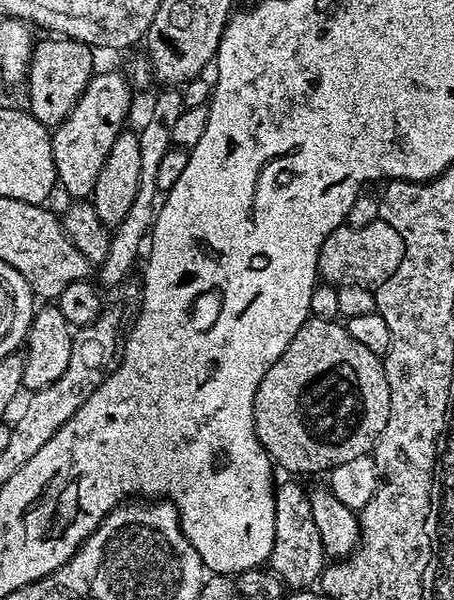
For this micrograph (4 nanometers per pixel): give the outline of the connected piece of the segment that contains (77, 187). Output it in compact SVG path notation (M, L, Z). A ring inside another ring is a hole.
M99 70L90 78L70 116L53 128L50 140L58 183L61 190L63 187L70 194L71 200L82 201L93 196L104 157L108 157L108 149L112 149L116 137L124 130L122 122L130 111L130 91L131 81L122 71Z

